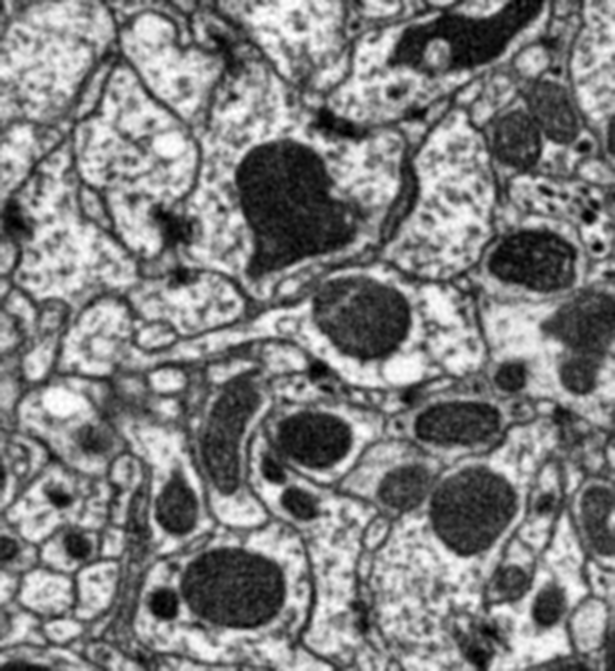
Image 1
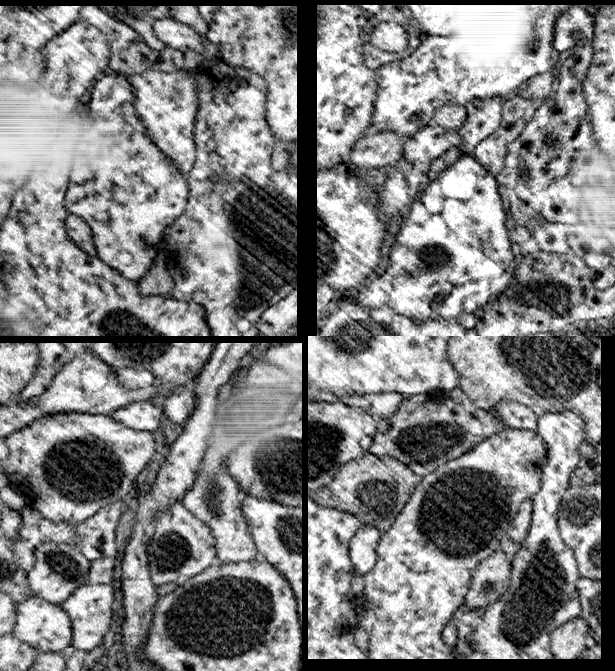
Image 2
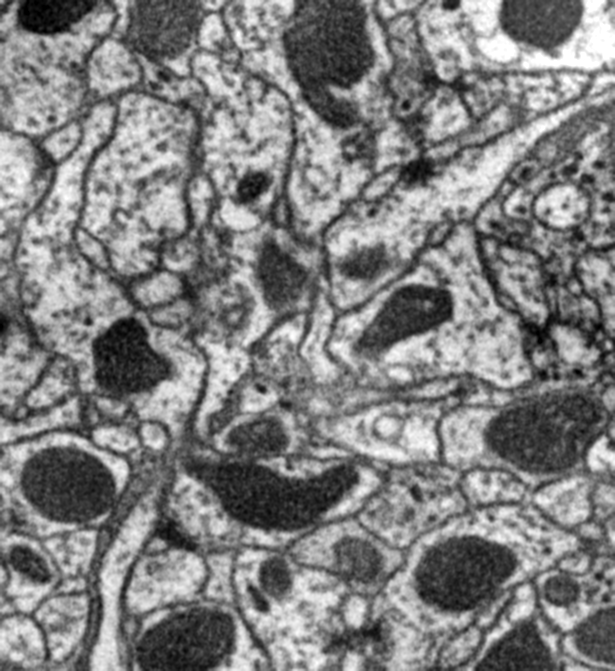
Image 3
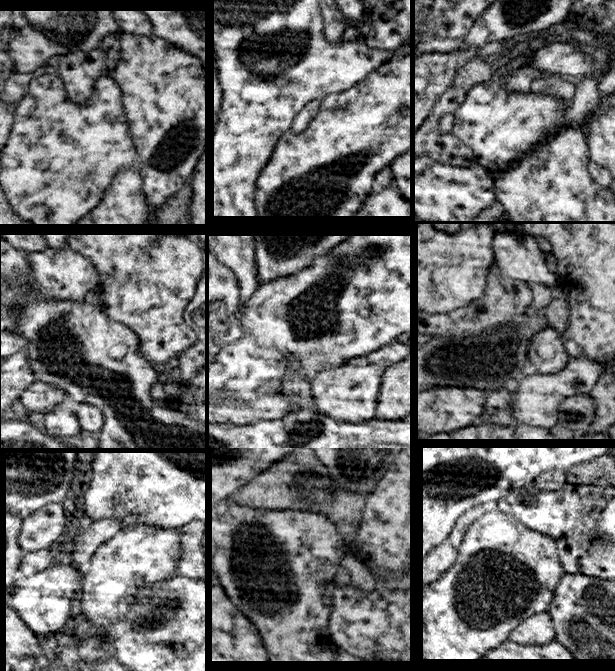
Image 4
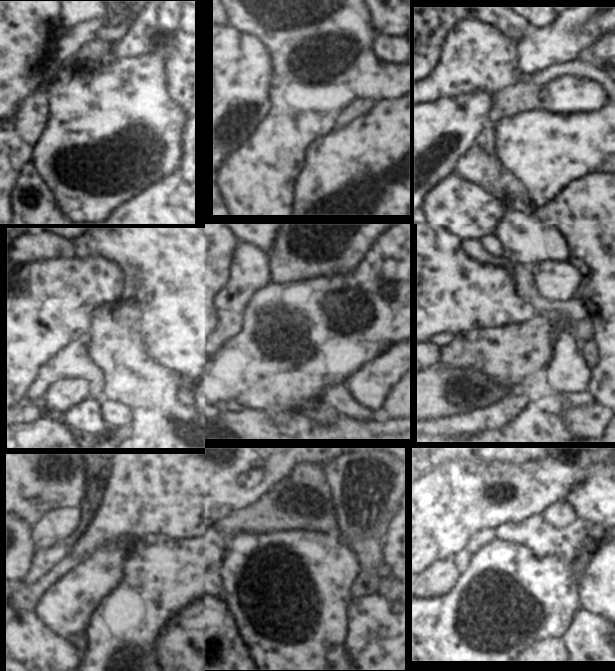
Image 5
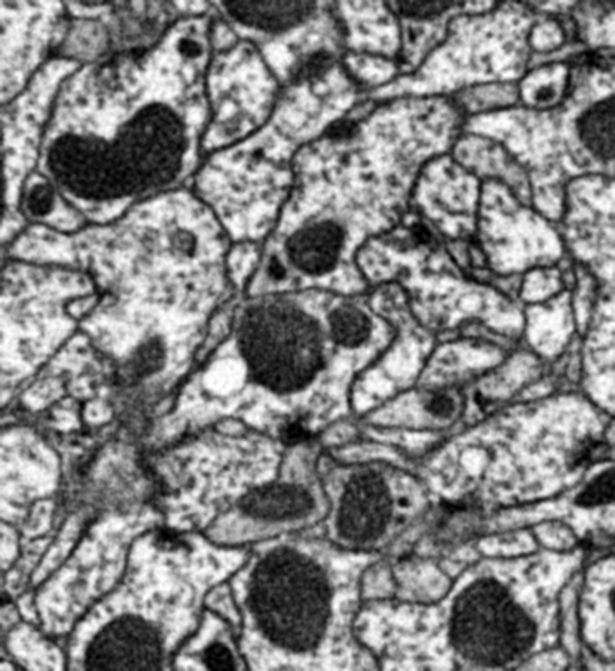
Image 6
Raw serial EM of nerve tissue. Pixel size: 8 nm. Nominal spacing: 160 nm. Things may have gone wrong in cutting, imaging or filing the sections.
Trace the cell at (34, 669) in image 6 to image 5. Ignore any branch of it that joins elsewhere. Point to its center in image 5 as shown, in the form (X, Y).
(28, 636)

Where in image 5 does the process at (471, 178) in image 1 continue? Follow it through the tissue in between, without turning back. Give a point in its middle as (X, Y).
(299, 337)

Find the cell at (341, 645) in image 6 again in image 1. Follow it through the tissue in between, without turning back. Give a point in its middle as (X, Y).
(333, 523)

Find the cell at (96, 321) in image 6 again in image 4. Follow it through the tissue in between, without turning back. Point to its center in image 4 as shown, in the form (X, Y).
(149, 279)

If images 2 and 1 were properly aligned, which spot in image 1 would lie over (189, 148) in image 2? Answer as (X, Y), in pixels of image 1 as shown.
(199, 119)

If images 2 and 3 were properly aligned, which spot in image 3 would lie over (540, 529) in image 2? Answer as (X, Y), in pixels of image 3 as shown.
(526, 607)

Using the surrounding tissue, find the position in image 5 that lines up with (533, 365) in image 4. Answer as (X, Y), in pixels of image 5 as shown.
(565, 390)

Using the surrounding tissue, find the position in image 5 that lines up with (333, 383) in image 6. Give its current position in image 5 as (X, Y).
(333, 374)

